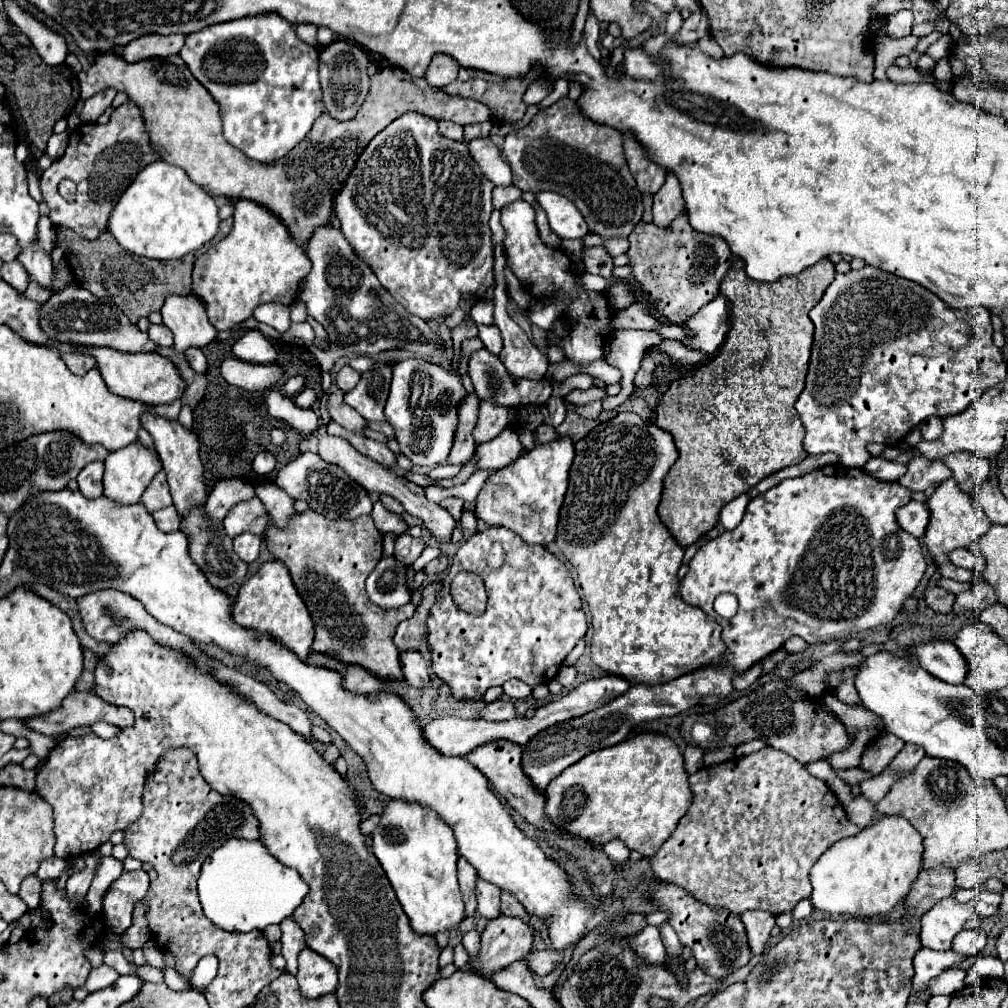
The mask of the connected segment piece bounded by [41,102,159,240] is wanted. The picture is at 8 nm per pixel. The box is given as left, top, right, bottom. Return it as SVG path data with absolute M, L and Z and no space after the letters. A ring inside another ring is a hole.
M125 102L123 106L115 108L107 124L79 124L69 136L65 154L53 160L53 164L41 174L41 192L51 208L51 222L55 226L75 230L85 240L95 240L103 230L107 230L109 214L113 212L121 194L129 188L135 176L155 160L159 160L159 156L149 144L141 112L133 102ZM63 178L77 184L77 198L73 202L67 202L57 192Z

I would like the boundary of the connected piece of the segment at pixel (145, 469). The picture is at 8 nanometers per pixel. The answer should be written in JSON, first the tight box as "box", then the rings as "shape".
{"box":[103,442,159,506],"shape":[[[141,442],[109,452],[105,458],[103,496],[119,506],[137,504],[159,470],[159,458],[155,458]]]}

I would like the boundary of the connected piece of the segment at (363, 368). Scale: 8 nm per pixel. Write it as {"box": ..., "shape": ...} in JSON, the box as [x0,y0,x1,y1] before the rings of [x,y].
{"box":[349,356,377,372],"shape":[[[357,356],[357,358],[353,358],[353,360],[349,362],[349,366],[359,368],[359,372],[367,372],[367,370],[371,370],[375,364],[377,364],[377,362],[375,362],[373,358],[369,358],[369,356]]]}

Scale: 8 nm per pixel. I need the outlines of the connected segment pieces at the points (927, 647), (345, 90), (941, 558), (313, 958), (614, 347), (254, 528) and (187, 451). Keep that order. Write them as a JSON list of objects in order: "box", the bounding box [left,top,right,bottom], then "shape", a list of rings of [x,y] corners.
[{"box":[913,642,967,684],"shape":[[[923,642],[913,644],[913,648],[921,660],[921,666],[935,678],[947,684],[967,682],[967,660],[951,642]]]},{"box":[319,40,369,122],"shape":[[[335,40],[333,44],[325,46],[321,52],[321,64],[319,64],[319,78],[321,78],[321,88],[323,88],[323,102],[327,112],[339,120],[347,122],[351,120],[357,110],[361,108],[363,100],[367,98],[369,92],[369,54],[355,42],[345,42],[345,40]]]},{"box":[925,478,991,582],"shape":[[[951,478],[941,482],[935,488],[933,496],[927,500],[927,506],[931,510],[931,522],[929,522],[929,528],[925,532],[925,546],[929,550],[929,556],[933,558],[939,574],[943,578],[951,578],[951,580],[959,580],[959,582],[971,582],[973,574],[965,568],[953,566],[953,562],[949,560],[949,554],[957,548],[969,548],[973,542],[977,542],[981,536],[985,536],[991,528],[989,518],[985,516],[985,512],[977,504],[973,504],[973,500],[967,494],[963,494],[957,488],[955,480],[951,480]]]},{"box":[297,948,337,998],"shape":[[[303,948],[299,954],[299,972],[297,982],[307,998],[319,998],[335,992],[337,988],[337,968],[329,964],[321,954],[311,948]]]},{"box":[602,330,663,410],"shape":[[[615,330],[605,342],[605,358],[609,364],[617,366],[623,374],[621,392],[616,396],[607,396],[602,400],[605,410],[614,410],[631,396],[633,392],[633,376],[639,370],[643,352],[655,344],[663,342],[657,332],[645,330]]]},{"box":[223,496,271,538],"shape":[[[253,496],[253,500],[245,500],[229,510],[223,520],[225,532],[235,538],[241,532],[253,532],[259,538],[265,538],[265,530],[271,524],[271,516],[261,500]]]},{"box":[141,414,207,518],"shape":[[[145,414],[141,418],[143,428],[153,436],[155,448],[159,452],[159,458],[163,462],[163,470],[167,472],[167,482],[171,488],[173,504],[177,508],[177,514],[185,518],[193,508],[201,508],[207,502],[207,486],[203,480],[203,464],[199,458],[199,442],[197,436],[189,430],[185,430],[177,420],[165,420],[157,418],[153,414]]]}]

